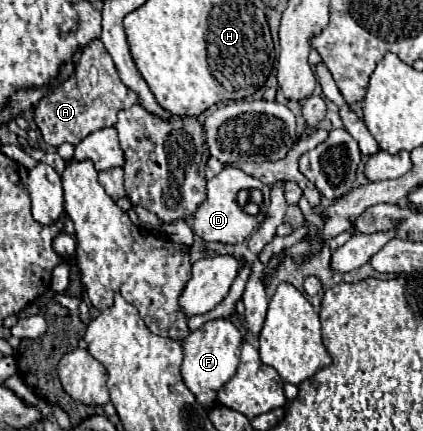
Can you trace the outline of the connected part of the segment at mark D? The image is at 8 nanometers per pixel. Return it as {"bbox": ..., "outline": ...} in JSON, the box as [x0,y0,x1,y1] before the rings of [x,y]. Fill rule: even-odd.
{"bbox":[193,165,271,243],"outline":[[[227,165],[217,177],[209,179],[207,181],[207,201],[193,215],[193,233],[197,233],[207,243],[211,243],[211,241],[217,241],[217,243],[243,243],[255,231],[255,227],[263,221],[263,211],[257,217],[251,217],[237,205],[237,193],[241,189],[251,189],[251,187],[257,187],[257,189],[263,191],[263,197],[265,197],[263,207],[267,207],[271,187],[261,183],[259,179],[247,175],[239,167],[229,167]]]}

